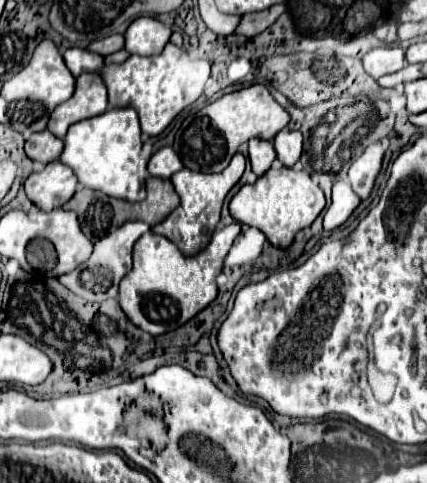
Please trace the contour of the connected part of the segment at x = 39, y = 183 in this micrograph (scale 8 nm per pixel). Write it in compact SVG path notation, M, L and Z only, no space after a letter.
M61 160L47 164L41 172L33 172L25 180L25 192L29 200L41 210L61 208L77 188L77 178L69 166Z

